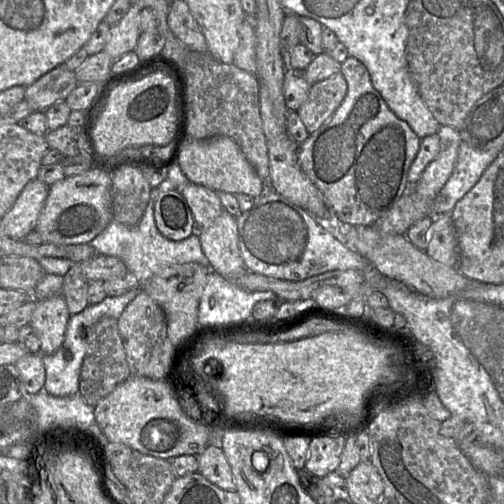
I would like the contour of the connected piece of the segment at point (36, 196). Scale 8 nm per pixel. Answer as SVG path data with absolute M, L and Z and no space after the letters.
M38 179L25 185L13 206L1 217L3 231L8 237L21 240L35 230L49 187Z

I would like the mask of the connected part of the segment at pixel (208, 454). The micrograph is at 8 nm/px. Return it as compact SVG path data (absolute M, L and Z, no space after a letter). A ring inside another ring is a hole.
M207 446L198 455L198 472L219 488L236 491L233 473L222 448Z

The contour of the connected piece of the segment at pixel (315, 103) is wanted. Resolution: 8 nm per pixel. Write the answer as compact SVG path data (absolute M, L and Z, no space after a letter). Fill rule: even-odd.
M339 72L313 84L306 100L297 110L309 134L328 121L347 93L347 82Z

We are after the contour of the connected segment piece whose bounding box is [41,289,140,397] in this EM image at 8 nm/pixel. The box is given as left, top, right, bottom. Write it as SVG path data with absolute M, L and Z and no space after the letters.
M132 289L121 296L106 297L102 302L88 305L80 313L70 316L61 347L51 355L41 355L45 367L44 391L55 397L69 397L79 394L80 370L86 352L86 329L105 317L118 320L125 307L136 298L139 291L140 289Z

